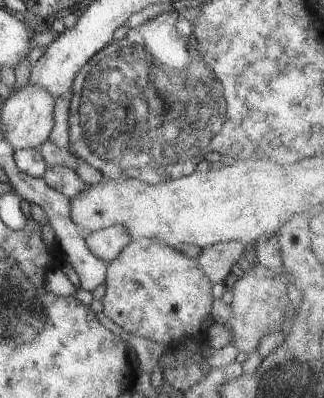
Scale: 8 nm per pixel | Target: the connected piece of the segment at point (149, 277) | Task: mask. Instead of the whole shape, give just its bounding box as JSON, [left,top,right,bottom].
[102,238,214,348]

